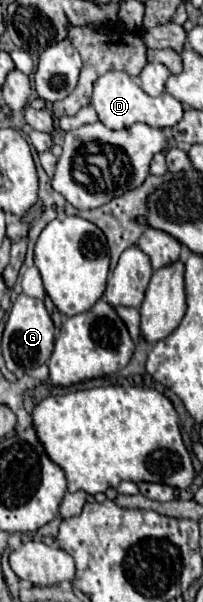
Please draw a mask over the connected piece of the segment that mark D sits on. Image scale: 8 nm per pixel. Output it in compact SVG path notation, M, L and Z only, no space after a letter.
M110 70L94 82L92 106L94 106L100 122L110 130L130 128L136 122L144 122L148 126L158 126L158 128L172 128L182 118L182 104L174 96L164 92L164 94L152 98L136 84L134 78L130 78L126 72L120 72L120 70Z

